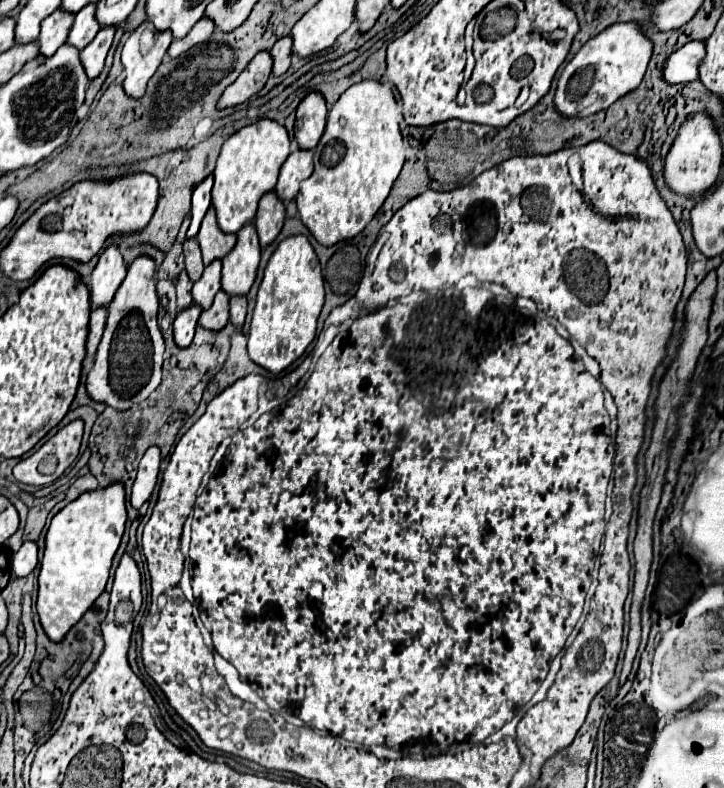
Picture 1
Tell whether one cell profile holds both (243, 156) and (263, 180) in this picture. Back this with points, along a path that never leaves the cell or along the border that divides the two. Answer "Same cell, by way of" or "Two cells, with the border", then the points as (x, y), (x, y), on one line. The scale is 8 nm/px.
Same cell, by way of (248, 170)

